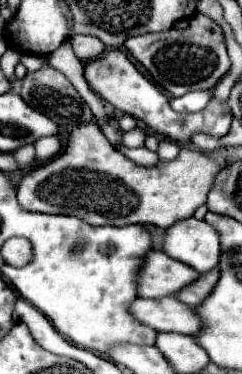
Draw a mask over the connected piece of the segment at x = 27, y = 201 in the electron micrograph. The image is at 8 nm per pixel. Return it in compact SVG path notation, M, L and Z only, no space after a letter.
M90 122L82 124L70 132L70 140L66 150L54 160L30 170L22 176L18 184L18 202L28 212L44 212L44 214L64 214L78 216L92 226L128 226L128 224L154 224L160 228L168 228L174 222L192 218L196 208L206 202L206 196L214 184L220 166L206 158L200 150L192 150L184 146L176 160L164 162L160 160L152 168L136 166L126 156L122 156L102 134L102 130Z

